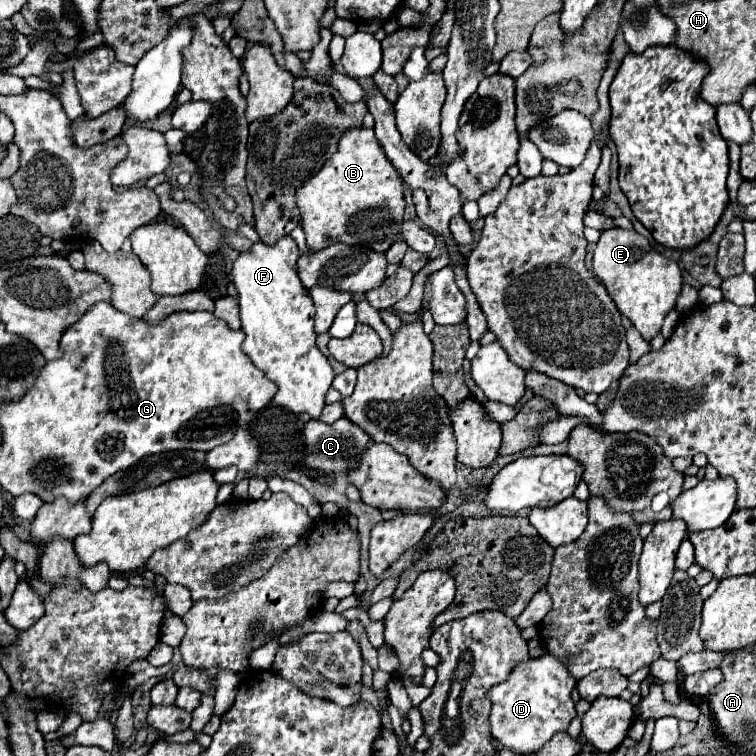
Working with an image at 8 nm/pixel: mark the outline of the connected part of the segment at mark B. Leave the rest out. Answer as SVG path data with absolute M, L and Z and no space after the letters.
M347 129L339 139L337 153L325 161L321 171L297 191L301 227L313 251L333 243L365 245L385 253L397 239L403 223L403 181L385 157L373 129Z

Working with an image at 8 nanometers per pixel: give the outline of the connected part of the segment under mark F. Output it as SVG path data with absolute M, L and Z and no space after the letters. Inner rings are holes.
M283 237L273 247L259 241L233 263L233 283L239 291L241 325L247 335L243 351L265 377L277 383L279 391L273 397L273 403L291 413L309 413L313 419L319 419L321 409L325 407L325 393L331 387L335 373L327 357L315 345L315 307L305 295L303 283L295 271L299 255L291 237Z

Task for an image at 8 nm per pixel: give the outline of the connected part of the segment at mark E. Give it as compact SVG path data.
M615 227L603 231L593 253L593 271L603 281L617 309L637 327L637 331L647 341L651 341L661 331L663 319L675 307L677 295L683 285L677 261L655 251L649 239L639 235L635 229L627 231Z

